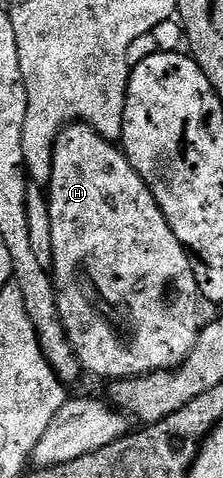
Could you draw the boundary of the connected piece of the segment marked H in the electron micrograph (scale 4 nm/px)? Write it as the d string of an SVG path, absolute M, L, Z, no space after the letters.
M80 122L76 124L66 124L64 128L58 131L57 140L53 143L53 169L51 170L51 178L47 185L47 199L49 202L49 213L51 214L51 250L53 251L51 275L53 277L53 286L57 290L59 318L63 318L63 330L67 330L67 338L79 358L82 369L84 369L88 375L90 372L93 376L102 376L105 382L112 382L115 380L132 380L134 376L146 376L149 372L168 372L178 368L193 352L199 331L199 323L197 324L197 300L199 301L199 293L197 291L197 279L193 273L193 260L191 259L190 253L186 252L185 247L179 242L179 238L175 238L175 234L163 214L163 210L155 202L151 190L143 182L141 175L131 166L131 162L126 158L124 151L122 151L114 141L103 139L103 137L98 134L96 130L90 128L88 124Z

